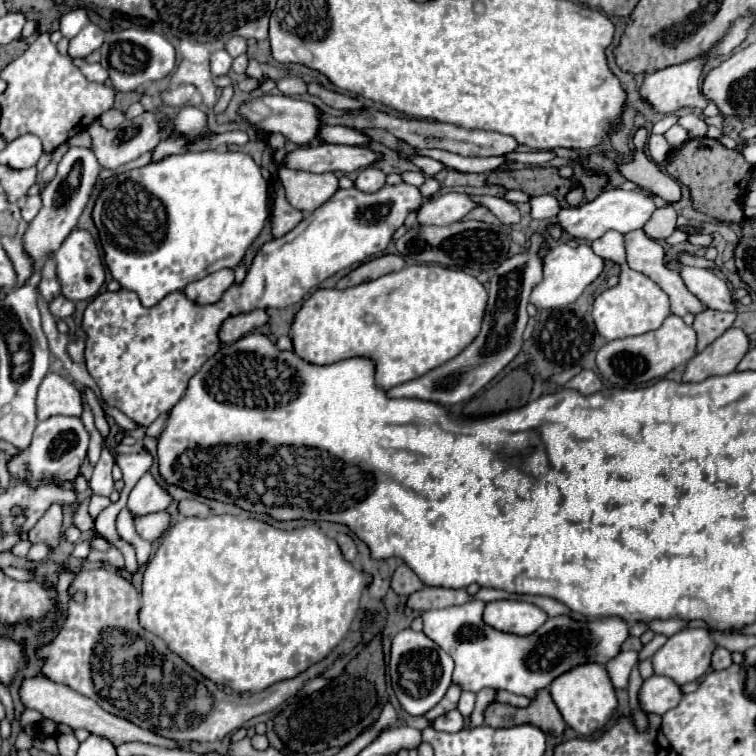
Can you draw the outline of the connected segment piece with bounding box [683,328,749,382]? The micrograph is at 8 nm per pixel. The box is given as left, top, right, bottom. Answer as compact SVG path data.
M729 328L701 354L695 354L683 370L683 382L701 382L713 374L729 374L737 368L749 350L749 340L743 330Z

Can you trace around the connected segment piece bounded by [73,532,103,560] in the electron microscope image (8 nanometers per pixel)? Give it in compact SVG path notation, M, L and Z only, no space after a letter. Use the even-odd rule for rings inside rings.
M93 532L89 538L85 538L85 540L77 542L73 550L73 556L75 558L84 560L87 558L87 556L89 556L89 552L91 552L91 538L93 538L93 536L97 536L97 538L103 538L99 532Z

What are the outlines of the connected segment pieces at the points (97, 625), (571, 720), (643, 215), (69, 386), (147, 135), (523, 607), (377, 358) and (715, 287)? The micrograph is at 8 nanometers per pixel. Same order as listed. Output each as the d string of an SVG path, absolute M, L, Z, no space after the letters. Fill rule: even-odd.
M111 568L81 570L69 594L79 590L87 594L87 600L81 604L69 600L67 620L59 628L59 634L51 644L39 650L45 658L43 674L53 682L93 698L103 710L175 742L221 740L249 720L271 712L281 702L295 696L307 678L319 676L319 672L329 666L327 660L323 660L305 674L277 682L259 692L257 700L237 704L217 688L215 682L201 676L183 658L171 652L161 638L139 624L141 594L123 574ZM111 634L117 636L113 644L107 640Z
M583 664L565 672L563 676L555 678L551 684L551 696L557 704L563 720L581 736L589 736L601 730L617 710L617 696L615 688L609 680L607 670L601 664Z
M607 190L599 194L593 202L577 208L565 208L559 212L561 228L571 238L581 238L587 242L593 242L595 238L601 238L607 230L617 230L621 234L627 234L631 230L639 230L645 226L645 222L655 212L655 202L649 190Z
M49 372L43 378L43 388L37 394L37 418L47 420L51 416L81 416L83 398L81 390L57 372Z
M143 112L141 116L137 116L133 120L125 120L115 130L105 130L99 124L99 120L95 120L93 124L87 126L87 132L93 138L93 148L91 150L93 150L93 154L97 156L99 164L103 168L119 168L121 164L127 164L131 160L137 160L141 154L151 152L159 144L159 138L161 138L161 134L159 134L159 122L149 112Z
M497 600L485 606L483 620L501 632L529 636L547 620L547 614L525 600Z
M413 264L345 290L317 290L295 318L293 346L301 360L319 366L355 356L369 358L375 364L375 384L389 390L467 348L479 334L485 306L487 290L475 276L439 264Z
M669 262L671 270L677 270L685 282L685 286L707 306L713 310L727 310L735 312L733 290L727 286L725 280L715 276L711 270L683 266L679 262Z

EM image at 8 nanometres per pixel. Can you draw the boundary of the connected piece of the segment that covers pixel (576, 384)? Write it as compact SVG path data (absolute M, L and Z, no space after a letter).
M583 370L581 374L577 374L575 378L571 378L567 384L565 384L565 388L573 388L573 390L579 390L581 394L595 394L595 392L599 392L601 388L603 388L603 382L601 382L601 378L595 374L595 372L591 372L591 370Z

